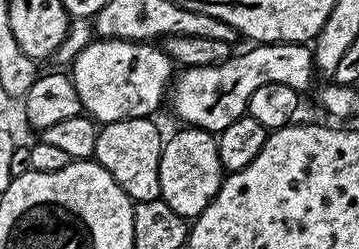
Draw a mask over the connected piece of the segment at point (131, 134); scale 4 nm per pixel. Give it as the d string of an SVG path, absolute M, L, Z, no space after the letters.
M151 117L127 118L100 126L95 161L106 168L110 176L114 176L133 203L160 197L160 157L164 151L164 142L160 138L159 128L152 121Z

